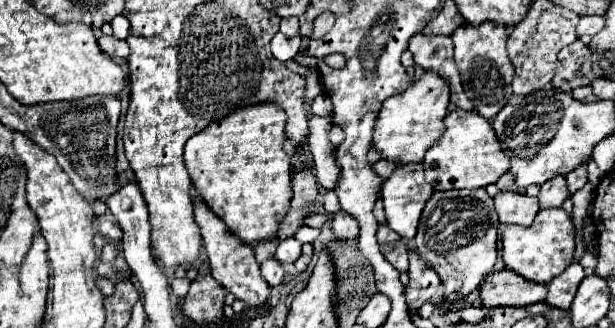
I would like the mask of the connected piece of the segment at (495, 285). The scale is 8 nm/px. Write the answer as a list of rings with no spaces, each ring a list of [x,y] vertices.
[[[509,268],[487,274],[479,286],[481,306],[499,308],[499,306],[531,306],[543,302],[547,296],[547,286],[537,282],[527,282],[523,276],[515,274]]]

